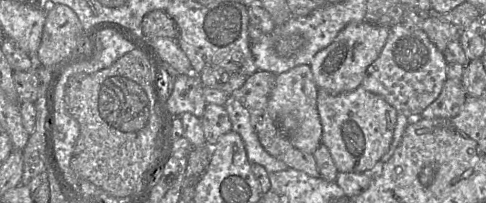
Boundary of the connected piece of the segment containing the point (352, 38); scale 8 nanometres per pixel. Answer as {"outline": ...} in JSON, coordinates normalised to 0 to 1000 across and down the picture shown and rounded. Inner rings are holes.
{"outline":[[[755,103],[726,108],[710,128],[679,222],[650,261],[636,320],[654,438],[669,438],[693,468],[741,429],[755,335],[780,281],[790,236],[800,158],[802,138]]]}

